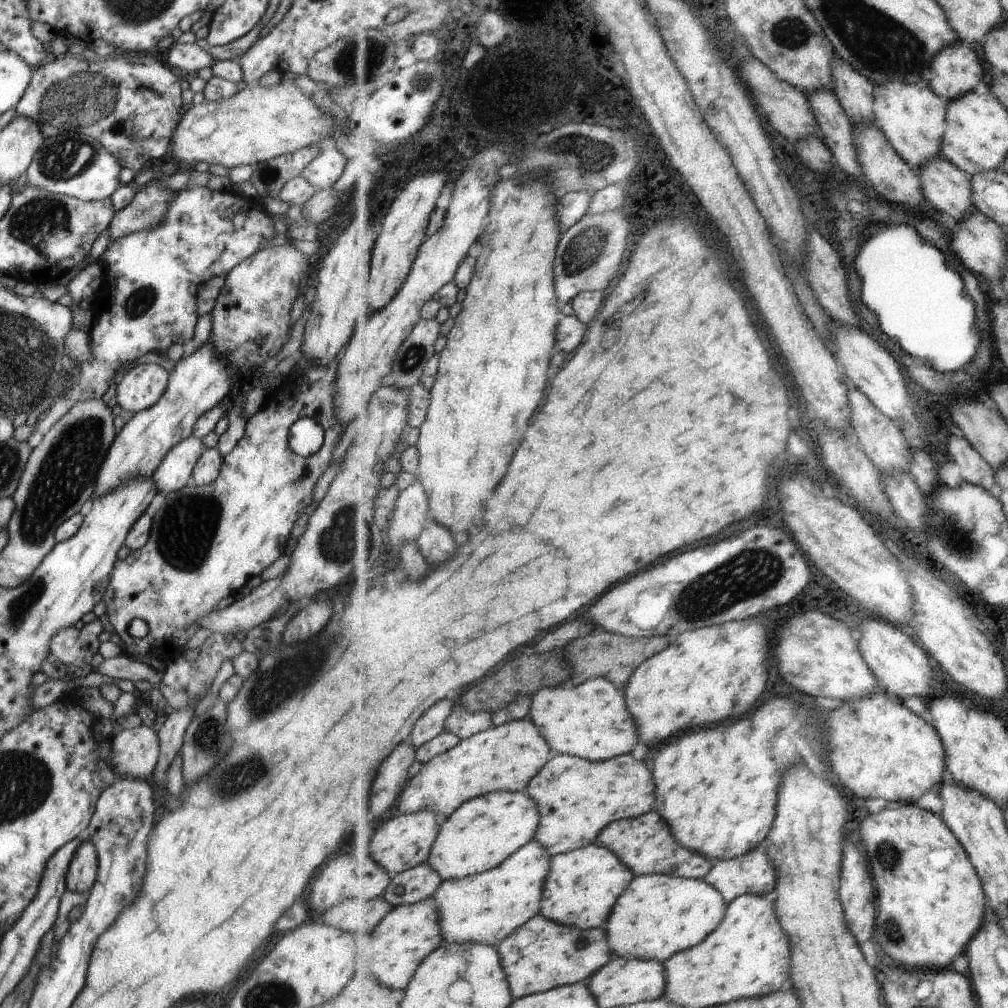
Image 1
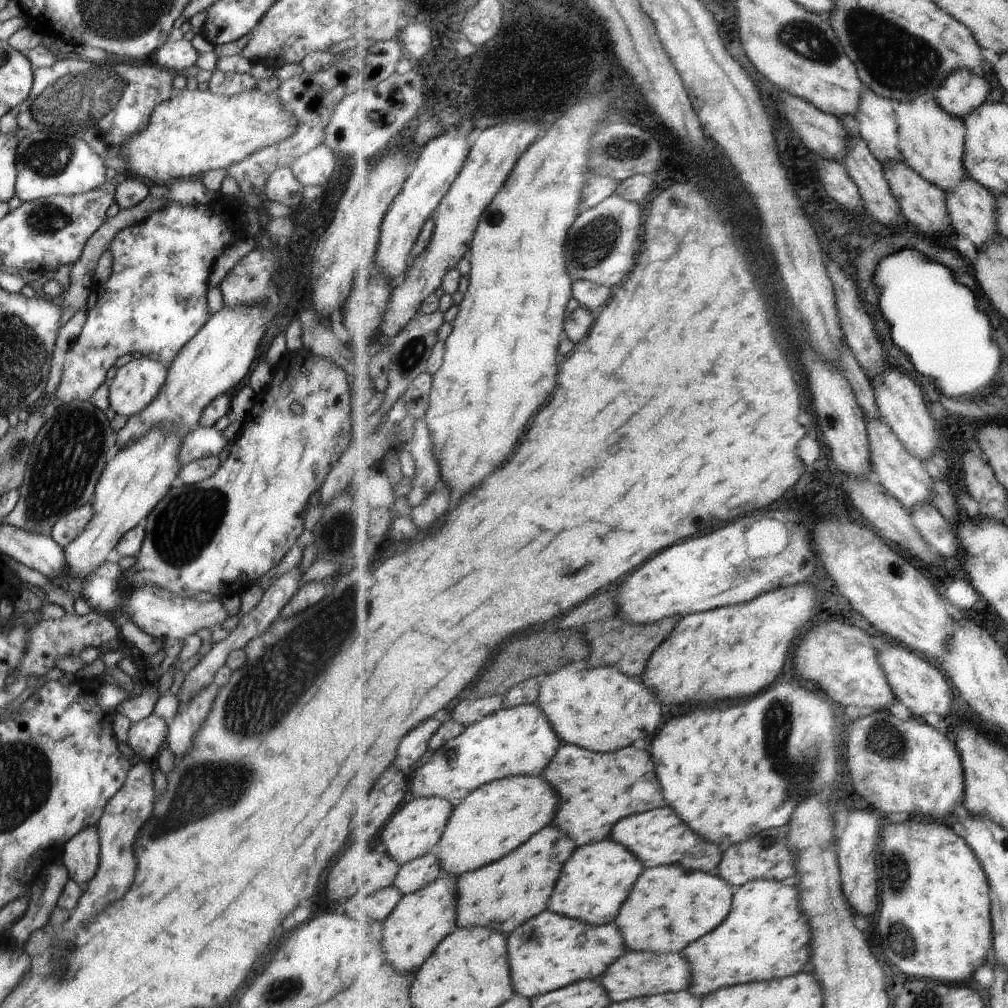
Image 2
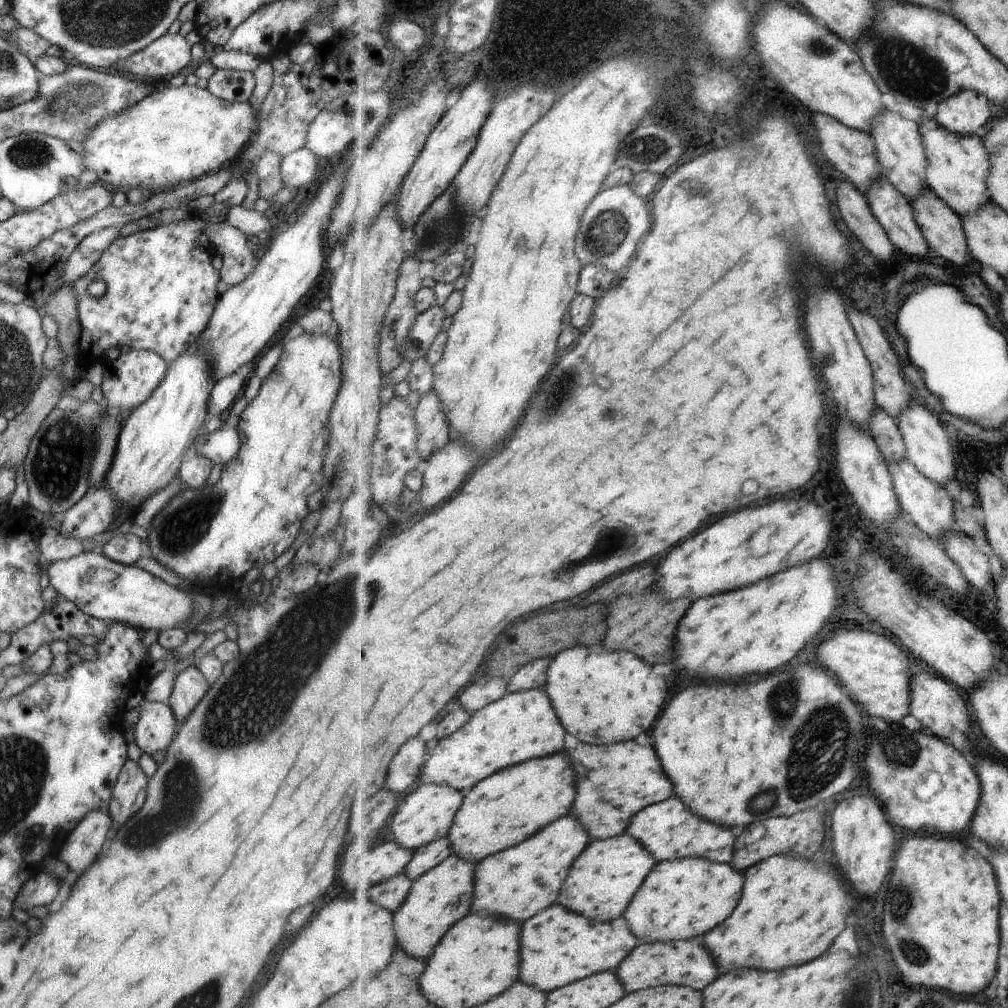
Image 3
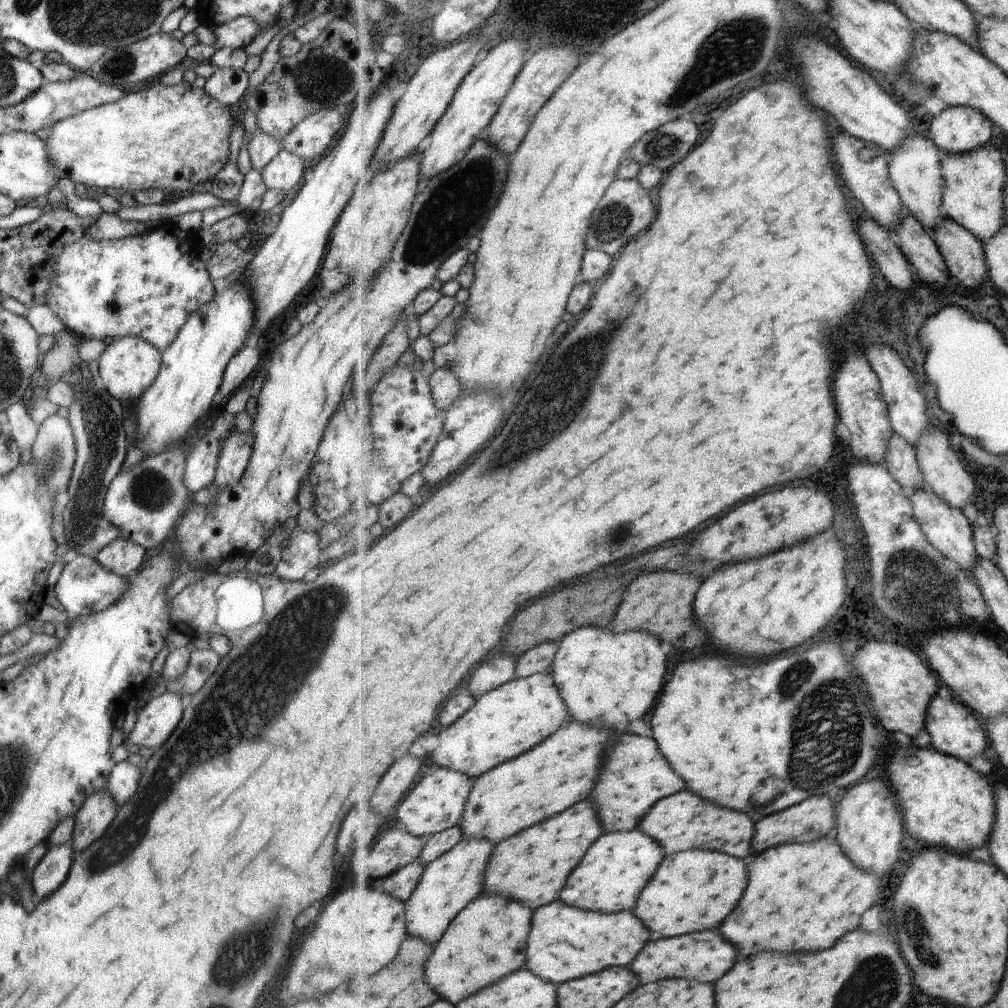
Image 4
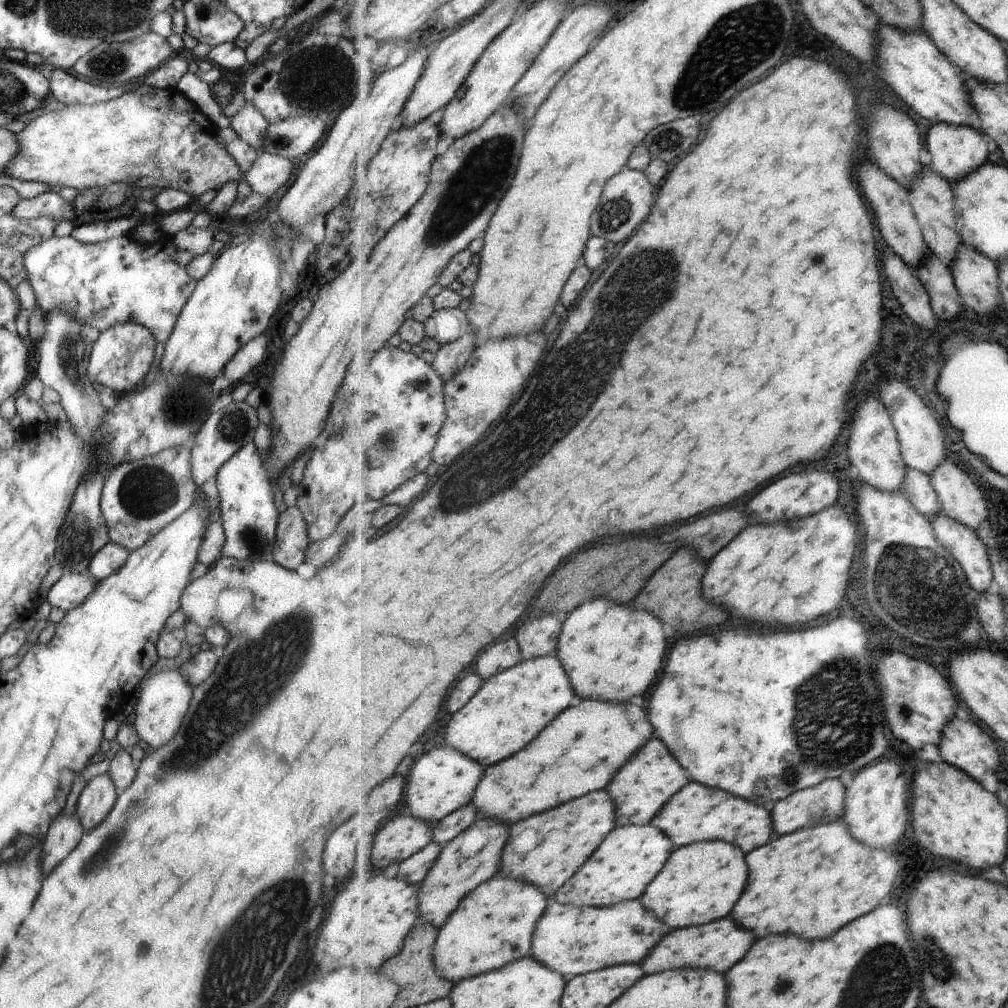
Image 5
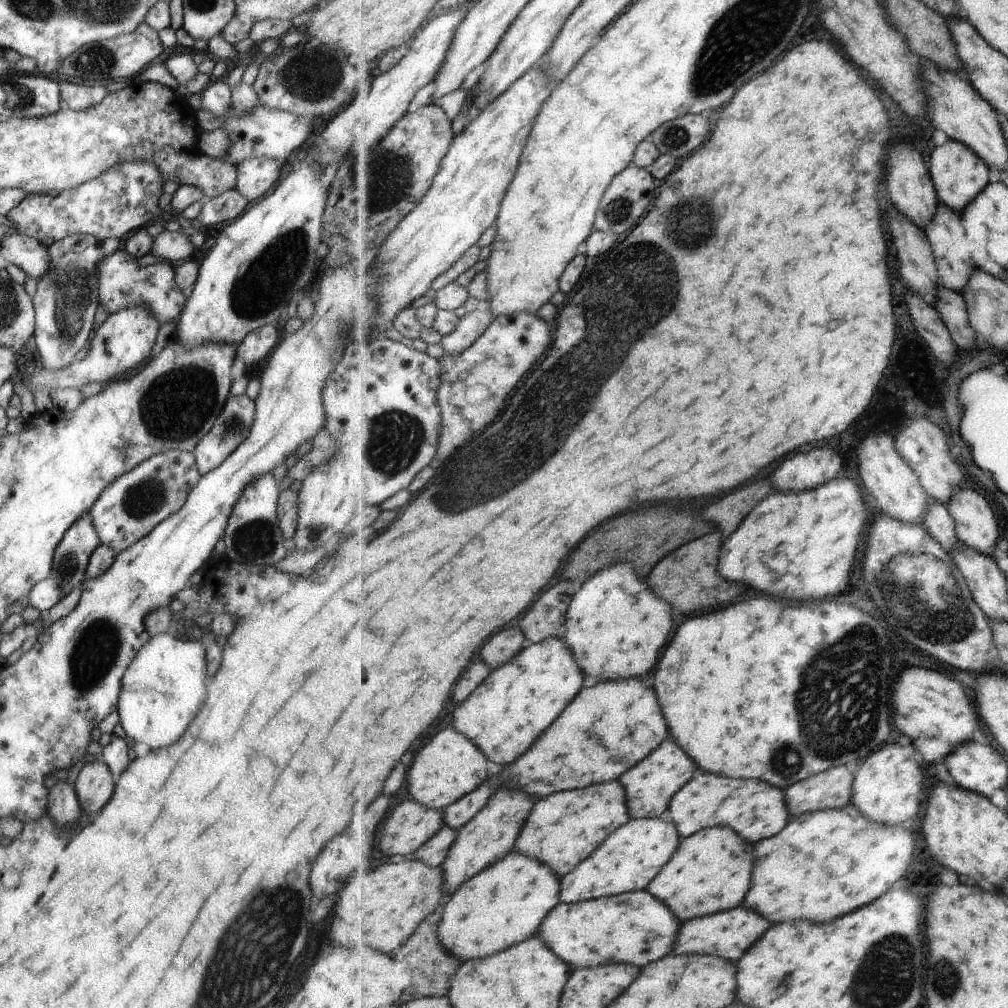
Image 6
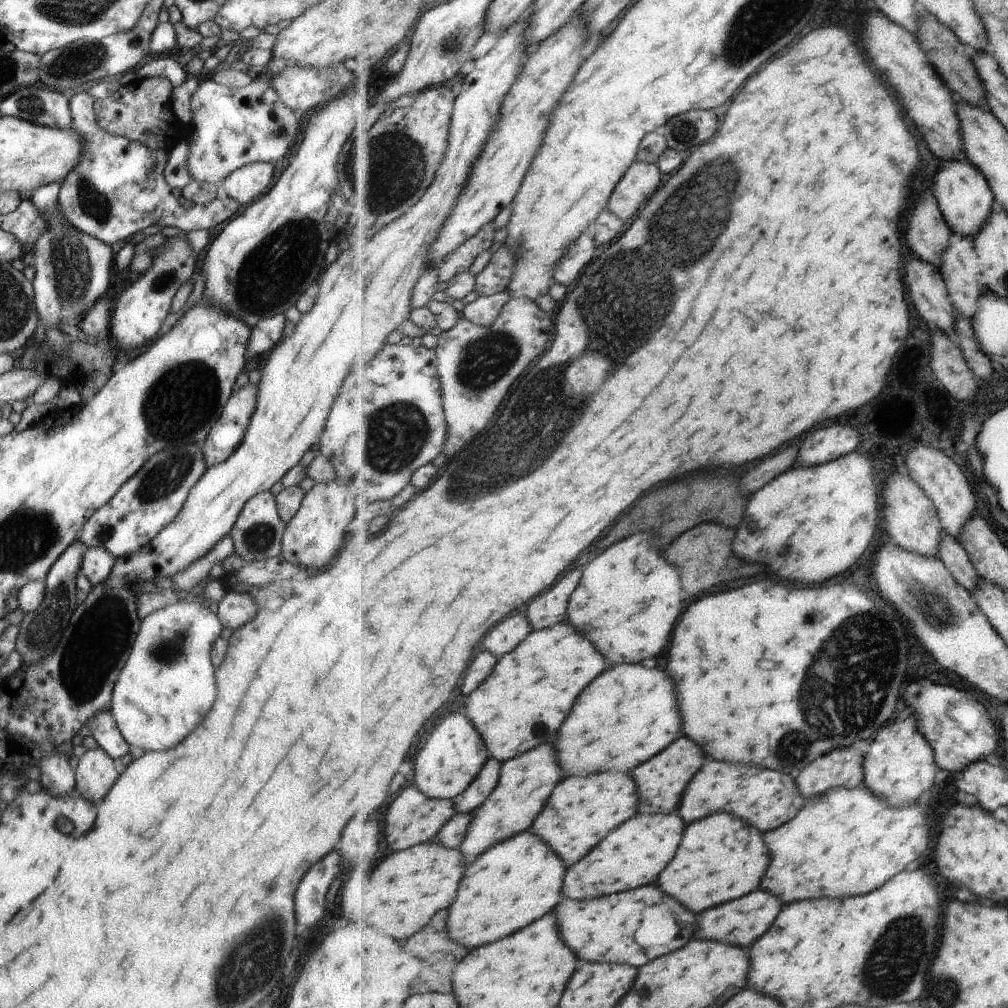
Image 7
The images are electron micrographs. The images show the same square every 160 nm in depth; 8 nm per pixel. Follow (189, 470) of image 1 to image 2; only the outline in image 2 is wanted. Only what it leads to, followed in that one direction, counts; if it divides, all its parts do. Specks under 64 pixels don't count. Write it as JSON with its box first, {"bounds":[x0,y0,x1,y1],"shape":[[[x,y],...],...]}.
{"bounds":[177,426,232,467],"shape":[[[196,426],[184,436],[177,454],[178,462],[183,467],[193,460],[216,457],[221,453],[222,448],[231,443],[232,441],[225,440],[222,432],[213,426]]]}

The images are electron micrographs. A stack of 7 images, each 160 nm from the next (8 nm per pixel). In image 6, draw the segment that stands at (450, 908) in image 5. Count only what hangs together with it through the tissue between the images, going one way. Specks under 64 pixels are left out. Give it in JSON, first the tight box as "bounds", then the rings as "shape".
{"bounds":[442,789,537,896],"shape":[[[519,789],[497,790],[493,799],[482,812],[459,830],[458,840],[452,845],[448,858],[442,868],[445,874],[443,890],[454,896],[468,881],[475,879],[481,872],[499,863],[512,851],[528,824],[532,811],[535,810],[537,799]]]}

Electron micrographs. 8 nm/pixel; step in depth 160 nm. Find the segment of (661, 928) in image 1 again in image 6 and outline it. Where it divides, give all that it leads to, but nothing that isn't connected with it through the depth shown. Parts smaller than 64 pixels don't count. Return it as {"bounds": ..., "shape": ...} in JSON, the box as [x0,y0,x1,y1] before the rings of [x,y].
{"bounds":[647,828,756,923],"shape":[[[708,828],[692,838],[686,838],[675,856],[647,890],[656,898],[664,900],[664,904],[668,904],[684,923],[743,906],[752,888],[756,857],[754,845],[748,844],[740,834],[730,828]]]}

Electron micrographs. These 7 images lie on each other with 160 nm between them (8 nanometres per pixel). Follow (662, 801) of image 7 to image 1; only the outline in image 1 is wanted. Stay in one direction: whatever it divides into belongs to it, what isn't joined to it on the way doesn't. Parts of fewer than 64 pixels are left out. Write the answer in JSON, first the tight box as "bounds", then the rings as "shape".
{"bounds":[526,755,656,857],"shape":[[[556,755],[543,771],[531,780],[526,794],[539,804],[542,815],[536,840],[540,841],[553,857],[596,843],[599,834],[616,820],[638,818],[656,811],[654,774],[650,772],[646,762],[640,762],[634,756],[620,756],[606,762],[594,762],[582,760],[574,755]]]}

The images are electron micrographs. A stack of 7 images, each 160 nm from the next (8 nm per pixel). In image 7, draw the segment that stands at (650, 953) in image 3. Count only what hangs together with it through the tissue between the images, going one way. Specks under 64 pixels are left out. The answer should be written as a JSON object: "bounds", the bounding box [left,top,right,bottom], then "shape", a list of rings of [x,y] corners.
{"bounds":[696,889,782,948],"shape":[[[759,889],[744,898],[729,902],[719,907],[708,909],[699,915],[696,940],[720,941],[727,945],[749,948],[775,926],[776,920],[782,914],[782,902],[770,892]]]}

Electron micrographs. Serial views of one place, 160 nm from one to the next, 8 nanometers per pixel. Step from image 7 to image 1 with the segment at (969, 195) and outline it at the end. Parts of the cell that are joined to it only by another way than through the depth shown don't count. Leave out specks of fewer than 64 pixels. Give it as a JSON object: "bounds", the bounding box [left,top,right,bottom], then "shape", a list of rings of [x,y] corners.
{"bounds":[927,40,985,100],"shape":[[[960,40],[945,46],[933,60],[927,75],[931,87],[948,100],[967,92],[985,90],[984,66],[972,45]]]}

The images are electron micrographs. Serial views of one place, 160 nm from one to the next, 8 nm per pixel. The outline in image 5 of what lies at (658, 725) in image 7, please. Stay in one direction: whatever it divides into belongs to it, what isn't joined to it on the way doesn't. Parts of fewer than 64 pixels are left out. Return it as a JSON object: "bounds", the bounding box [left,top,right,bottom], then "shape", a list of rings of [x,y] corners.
{"bounds":[474,700,654,825],"shape":[[[588,700],[584,704],[580,705],[580,708],[570,708],[568,712],[563,712],[558,719],[555,720],[544,732],[540,735],[532,744],[529,744],[524,750],[521,750],[518,754],[515,754],[512,758],[501,762],[500,764],[487,767],[483,778],[483,782],[477,788],[476,794],[474,795],[474,804],[480,811],[480,817],[493,819],[501,825],[513,825],[520,821],[531,819],[533,816],[548,812],[552,808],[558,808],[570,800],[576,800],[580,796],[586,796],[596,791],[602,791],[604,788],[608,788],[608,784],[616,778],[618,770],[628,762],[628,758],[632,754],[636,754],[644,744],[647,744],[648,740],[652,738],[652,730],[654,726],[650,724],[650,718],[648,718],[648,712],[644,708],[640,708],[638,704],[612,704],[612,702],[596,702],[596,700]]]}

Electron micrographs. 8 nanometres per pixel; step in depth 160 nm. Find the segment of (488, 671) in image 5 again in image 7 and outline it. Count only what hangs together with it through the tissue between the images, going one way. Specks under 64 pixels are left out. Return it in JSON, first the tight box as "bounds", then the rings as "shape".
{"bounds":[484,614,532,656],"shape":[[[518,614],[518,616],[508,618],[504,624],[498,624],[484,640],[484,646],[496,656],[506,656],[514,652],[532,633],[530,620]]]}

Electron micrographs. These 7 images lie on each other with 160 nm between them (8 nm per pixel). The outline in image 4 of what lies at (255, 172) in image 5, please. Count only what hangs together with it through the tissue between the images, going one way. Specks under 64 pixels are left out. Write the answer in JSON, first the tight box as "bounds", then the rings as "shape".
{"bounds":[260,148,310,194],"shape":[[[279,148],[260,174],[266,187],[286,194],[299,184],[303,175],[308,174],[309,166],[310,163],[300,155],[288,149]]]}

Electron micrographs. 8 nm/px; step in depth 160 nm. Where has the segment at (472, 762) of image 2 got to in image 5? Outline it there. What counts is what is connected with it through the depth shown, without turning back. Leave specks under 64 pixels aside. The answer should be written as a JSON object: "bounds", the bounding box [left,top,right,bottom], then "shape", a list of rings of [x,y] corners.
{"bounds":[446,654,583,768],"shape":[[[557,654],[548,655],[545,657],[536,657],[535,659],[524,661],[522,664],[507,670],[506,672],[497,674],[495,677],[492,677],[488,682],[485,682],[486,686],[482,688],[480,694],[464,708],[464,712],[460,712],[460,714],[456,714],[454,716],[454,722],[450,722],[448,724],[448,734],[446,734],[447,744],[451,747],[453,746],[455,749],[458,749],[460,752],[467,753],[468,756],[475,758],[479,761],[480,764],[483,764],[486,768],[491,767],[509,758],[512,758],[515,754],[518,754],[521,750],[524,750],[529,744],[532,744],[543,732],[555,722],[556,719],[559,718],[563,712],[566,712],[568,708],[574,708],[576,706],[580,706],[580,702],[582,702],[583,698],[579,697],[576,694],[575,688],[572,686],[571,676],[567,671],[567,668],[564,666],[563,661],[560,660],[560,657]]]}

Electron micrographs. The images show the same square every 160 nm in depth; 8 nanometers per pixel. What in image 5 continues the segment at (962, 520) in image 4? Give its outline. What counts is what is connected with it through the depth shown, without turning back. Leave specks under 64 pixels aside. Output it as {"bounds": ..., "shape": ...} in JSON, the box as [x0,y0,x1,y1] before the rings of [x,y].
{"bounds":[929,512,997,594],"shape":[[[946,512],[929,519],[939,541],[962,563],[971,585],[979,594],[997,591],[989,548],[976,531]]]}

